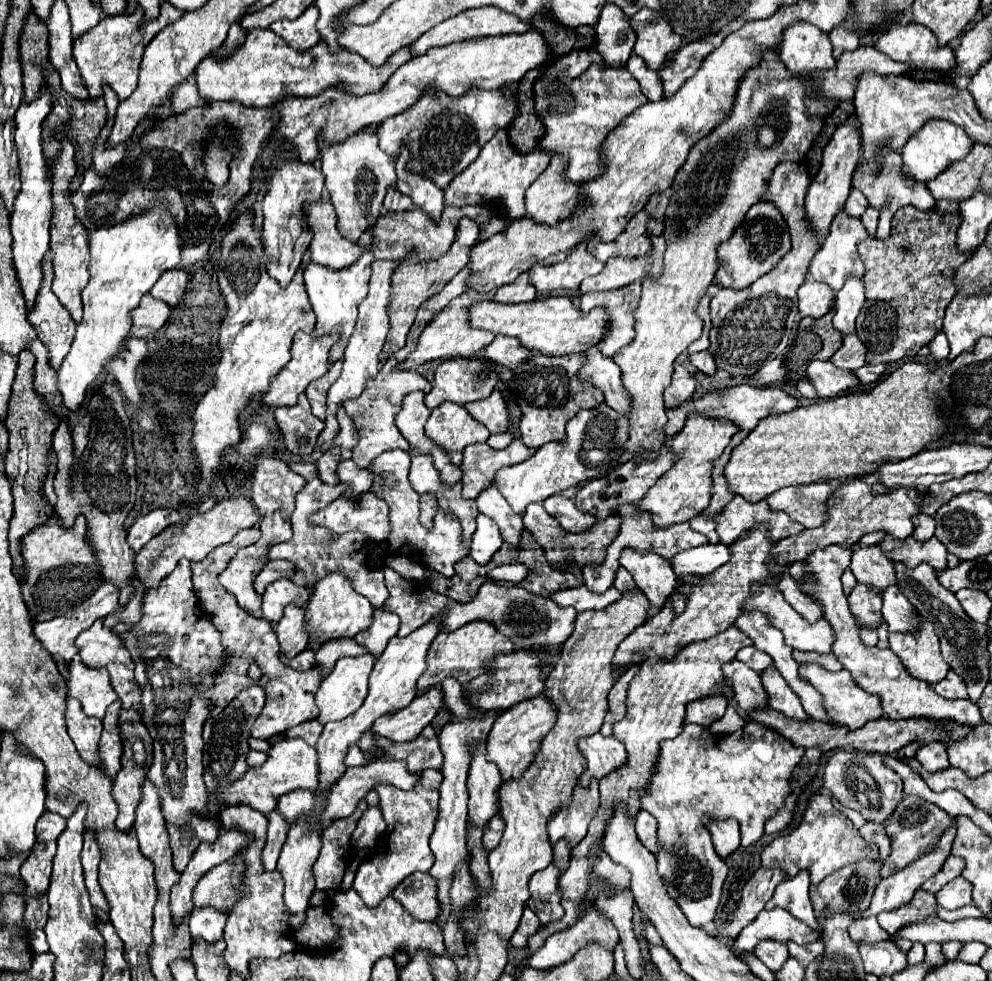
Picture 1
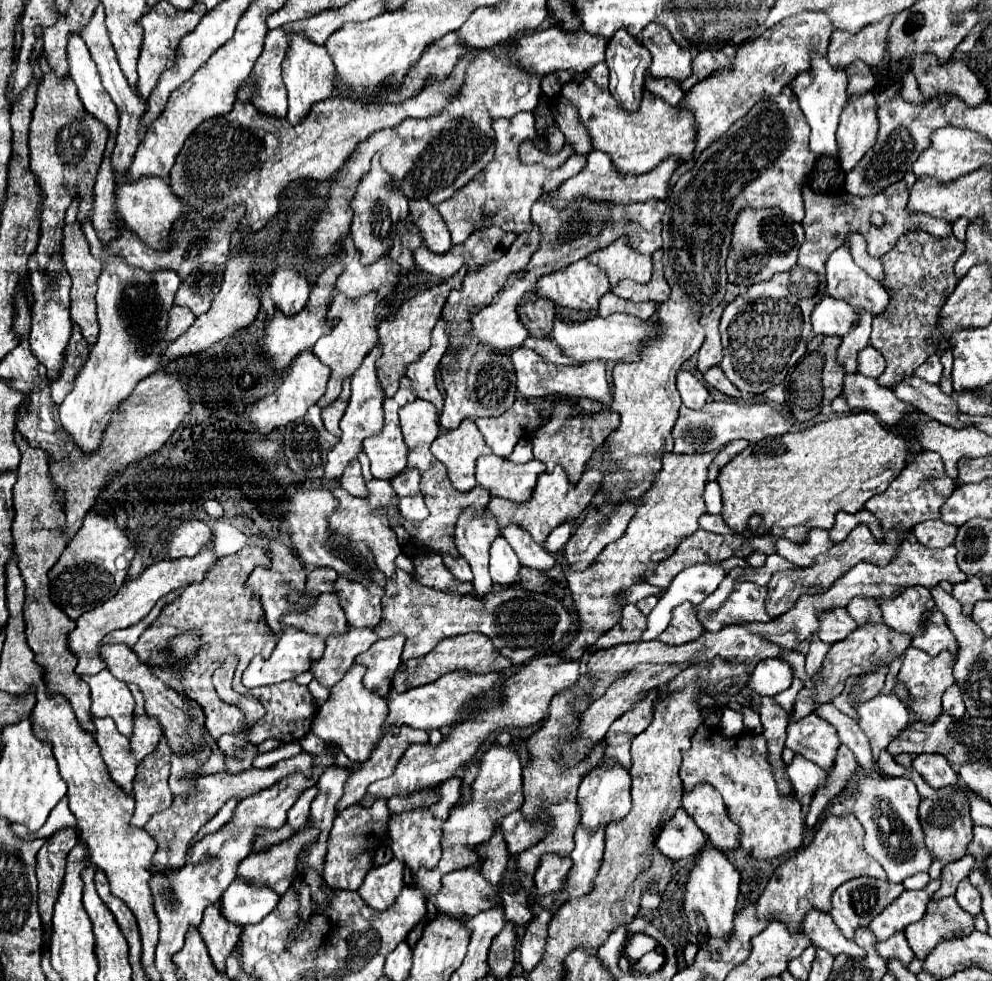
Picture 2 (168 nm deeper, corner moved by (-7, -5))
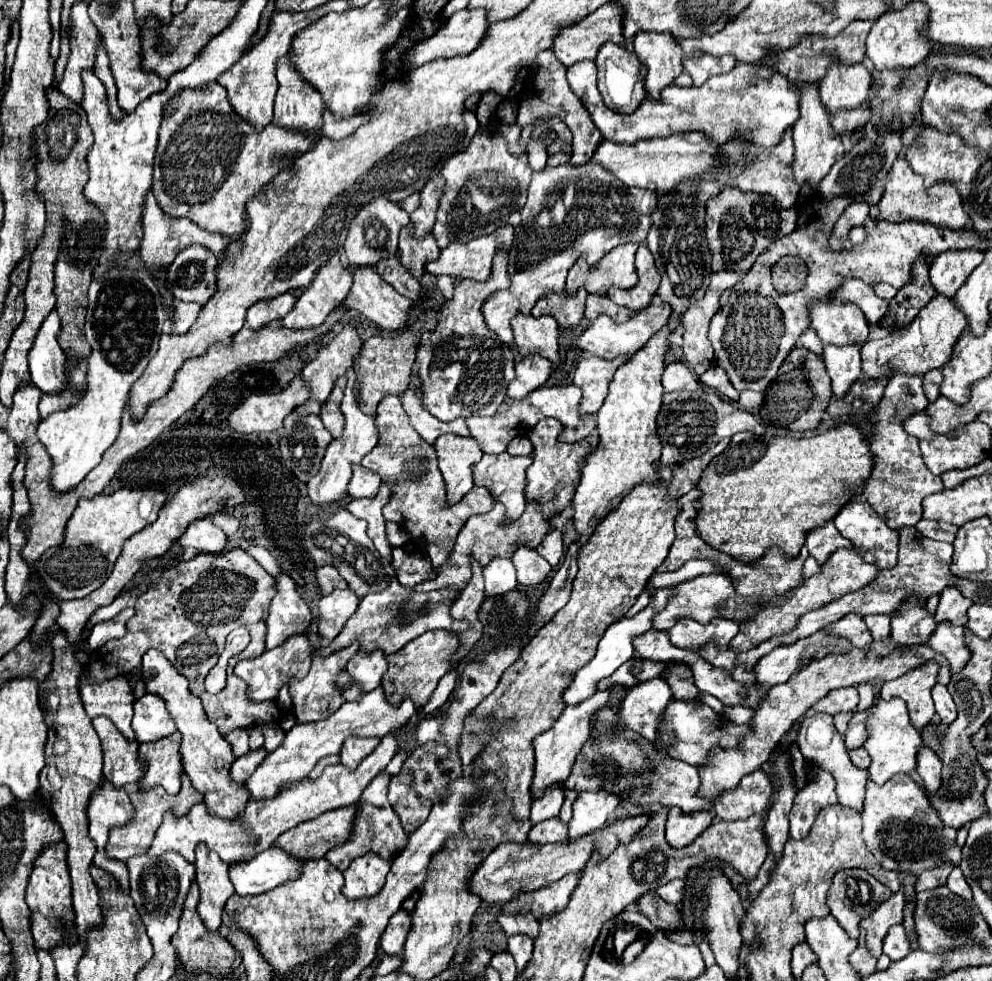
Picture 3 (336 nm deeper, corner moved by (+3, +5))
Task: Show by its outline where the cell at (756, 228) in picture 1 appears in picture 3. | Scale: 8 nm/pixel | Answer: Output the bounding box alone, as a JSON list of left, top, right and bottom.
[706,187,780,273]

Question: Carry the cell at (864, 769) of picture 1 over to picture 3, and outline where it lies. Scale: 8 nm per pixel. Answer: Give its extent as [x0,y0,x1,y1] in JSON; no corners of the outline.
[860,775,960,875]

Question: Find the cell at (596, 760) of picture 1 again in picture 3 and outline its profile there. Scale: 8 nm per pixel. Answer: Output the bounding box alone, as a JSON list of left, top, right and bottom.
[568,791,620,841]

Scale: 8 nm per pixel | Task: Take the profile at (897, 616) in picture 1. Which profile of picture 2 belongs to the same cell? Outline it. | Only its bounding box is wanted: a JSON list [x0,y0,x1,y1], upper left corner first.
[912,611,958,659]

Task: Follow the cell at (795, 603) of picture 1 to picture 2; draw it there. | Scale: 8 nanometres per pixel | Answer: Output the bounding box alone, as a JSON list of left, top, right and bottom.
[818,609,858,645]

